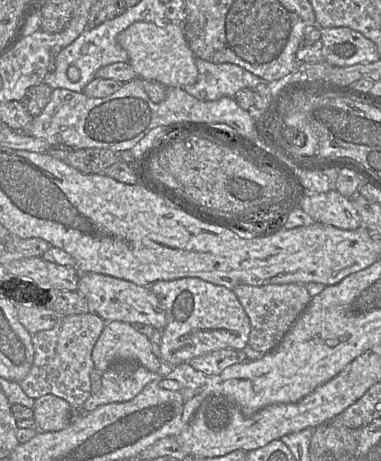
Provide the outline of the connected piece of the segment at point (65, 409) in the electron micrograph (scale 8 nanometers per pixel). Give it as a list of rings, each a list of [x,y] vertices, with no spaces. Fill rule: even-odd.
[[[52,394],[37,398],[32,409],[33,418],[43,432],[60,431],[72,421],[73,410],[70,404]]]

